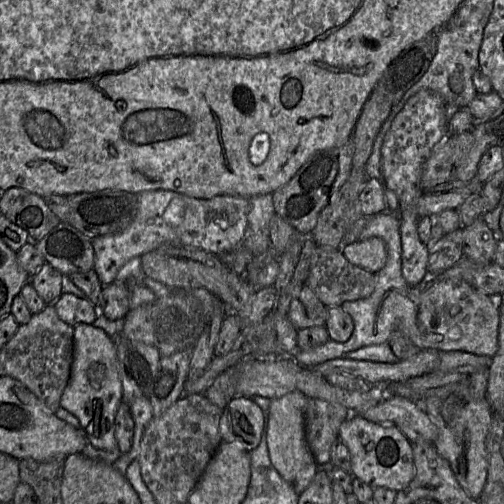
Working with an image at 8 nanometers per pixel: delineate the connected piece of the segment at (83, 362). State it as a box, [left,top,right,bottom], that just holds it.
[60,325,123,450]

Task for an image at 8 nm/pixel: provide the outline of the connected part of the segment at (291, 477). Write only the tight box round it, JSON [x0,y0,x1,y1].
[267,391,318,493]

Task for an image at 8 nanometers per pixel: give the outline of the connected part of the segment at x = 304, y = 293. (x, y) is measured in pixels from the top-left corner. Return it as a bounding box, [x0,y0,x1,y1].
[288,284,328,330]

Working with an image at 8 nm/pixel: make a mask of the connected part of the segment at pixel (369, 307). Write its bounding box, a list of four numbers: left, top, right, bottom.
[293,211,500,367]

